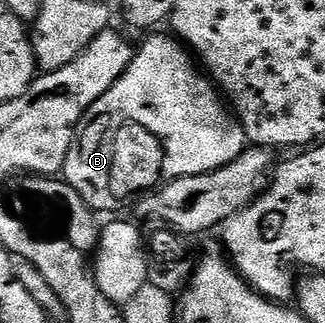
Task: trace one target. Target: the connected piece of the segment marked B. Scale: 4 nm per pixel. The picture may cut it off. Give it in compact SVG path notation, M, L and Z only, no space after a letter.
M157 34L137 47L126 74L88 108L74 135L64 180L86 201L91 211L110 210L133 194L153 191L163 180L212 172L236 160L247 149L244 128L224 105L213 81L205 73L194 71L196 62L191 51L177 37L165 38Z

